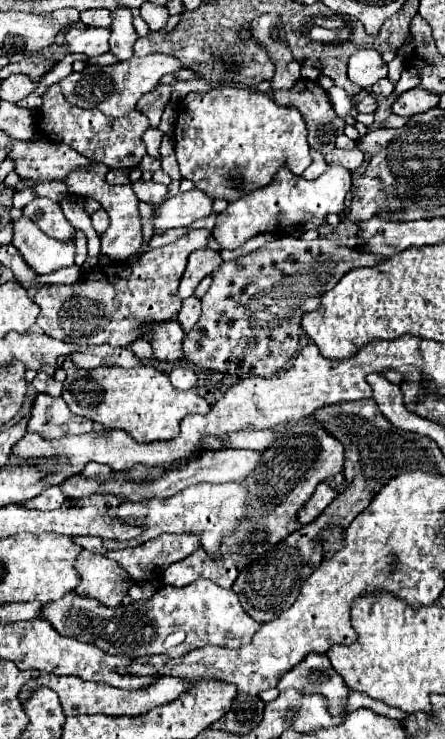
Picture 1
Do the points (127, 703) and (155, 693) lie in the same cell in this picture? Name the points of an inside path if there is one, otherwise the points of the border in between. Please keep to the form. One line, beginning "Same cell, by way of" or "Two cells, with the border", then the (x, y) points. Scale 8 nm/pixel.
Same cell, by way of (145, 701)

